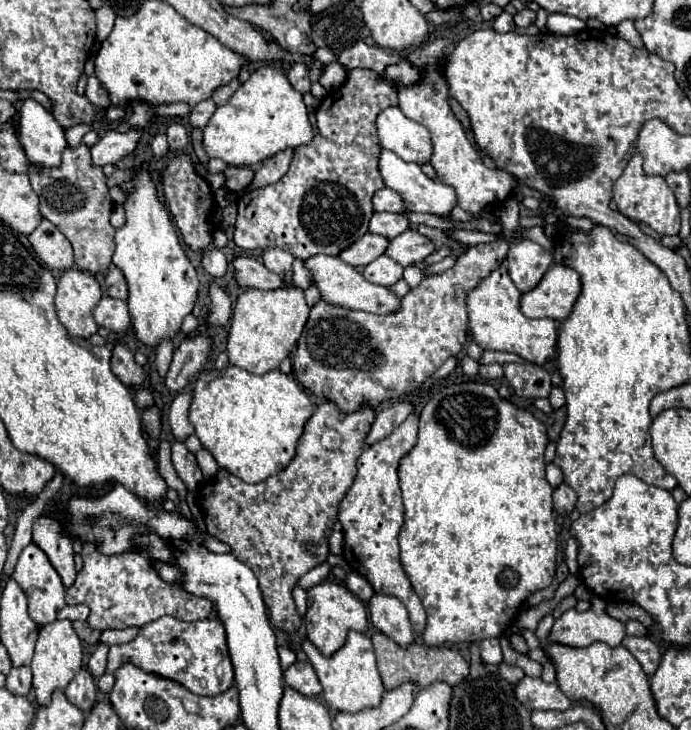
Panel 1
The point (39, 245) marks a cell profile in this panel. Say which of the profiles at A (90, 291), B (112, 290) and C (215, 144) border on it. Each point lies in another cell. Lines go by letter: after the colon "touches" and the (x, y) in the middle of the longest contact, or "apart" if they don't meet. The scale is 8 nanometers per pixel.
A: touches (66, 269)
B: apart
C: apart

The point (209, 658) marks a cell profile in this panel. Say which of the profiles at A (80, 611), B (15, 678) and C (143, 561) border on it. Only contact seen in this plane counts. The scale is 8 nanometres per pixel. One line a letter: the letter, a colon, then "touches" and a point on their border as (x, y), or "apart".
A: apart
B: apart
C: touches (174, 618)

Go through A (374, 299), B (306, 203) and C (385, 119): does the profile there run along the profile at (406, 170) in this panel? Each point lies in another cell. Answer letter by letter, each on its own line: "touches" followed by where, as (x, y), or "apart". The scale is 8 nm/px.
A: apart
B: touches (379, 170)
C: touches (400, 156)

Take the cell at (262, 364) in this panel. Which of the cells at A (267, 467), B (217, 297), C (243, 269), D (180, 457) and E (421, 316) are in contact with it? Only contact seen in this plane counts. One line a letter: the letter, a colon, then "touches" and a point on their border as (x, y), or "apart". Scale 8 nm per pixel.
A: touches (252, 372)
B: touches (231, 315)
C: touches (264, 289)
D: apart
E: touches (300, 333)

